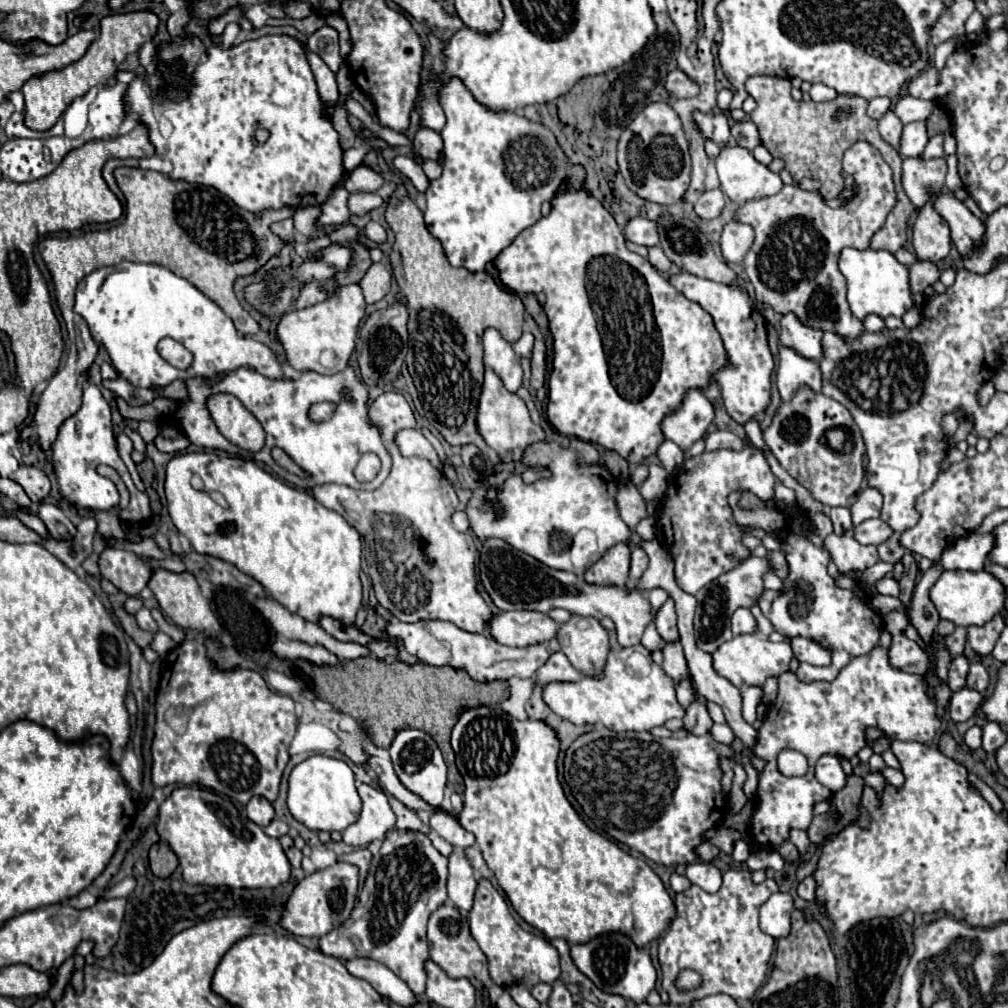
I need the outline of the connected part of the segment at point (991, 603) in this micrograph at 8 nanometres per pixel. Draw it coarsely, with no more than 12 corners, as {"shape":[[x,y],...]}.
{"shape":[[943,572],[931,588],[941,618],[983,626],[1005,606],[989,572]]}

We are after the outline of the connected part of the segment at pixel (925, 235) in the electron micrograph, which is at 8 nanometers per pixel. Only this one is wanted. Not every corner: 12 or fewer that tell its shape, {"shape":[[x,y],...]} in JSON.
{"shape":[[925,204],[913,226],[917,260],[943,260],[949,224]]}

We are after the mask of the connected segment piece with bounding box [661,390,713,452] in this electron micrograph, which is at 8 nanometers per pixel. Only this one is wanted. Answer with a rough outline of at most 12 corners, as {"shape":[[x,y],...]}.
{"shape":[[689,390],[663,420],[663,434],[683,452],[705,436],[713,406]]}

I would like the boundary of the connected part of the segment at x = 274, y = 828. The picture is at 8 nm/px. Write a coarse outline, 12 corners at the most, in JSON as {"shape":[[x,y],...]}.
{"shape":[[273,820],[263,828],[267,836],[279,838],[289,832],[281,820]]}

